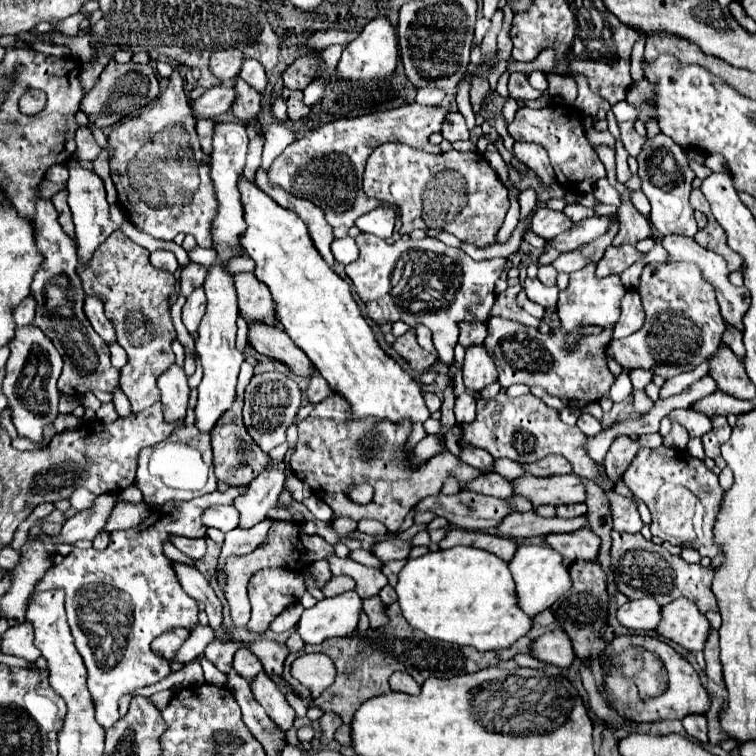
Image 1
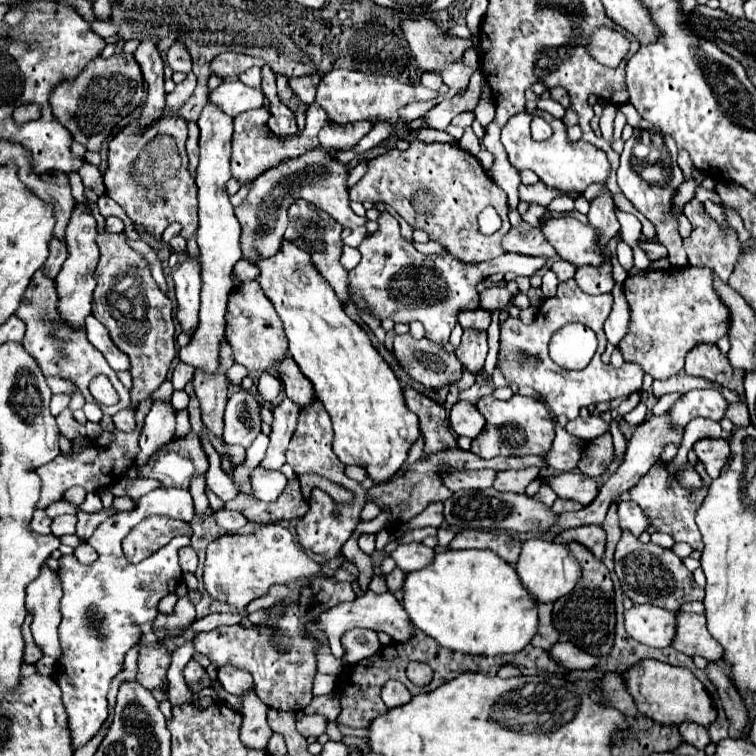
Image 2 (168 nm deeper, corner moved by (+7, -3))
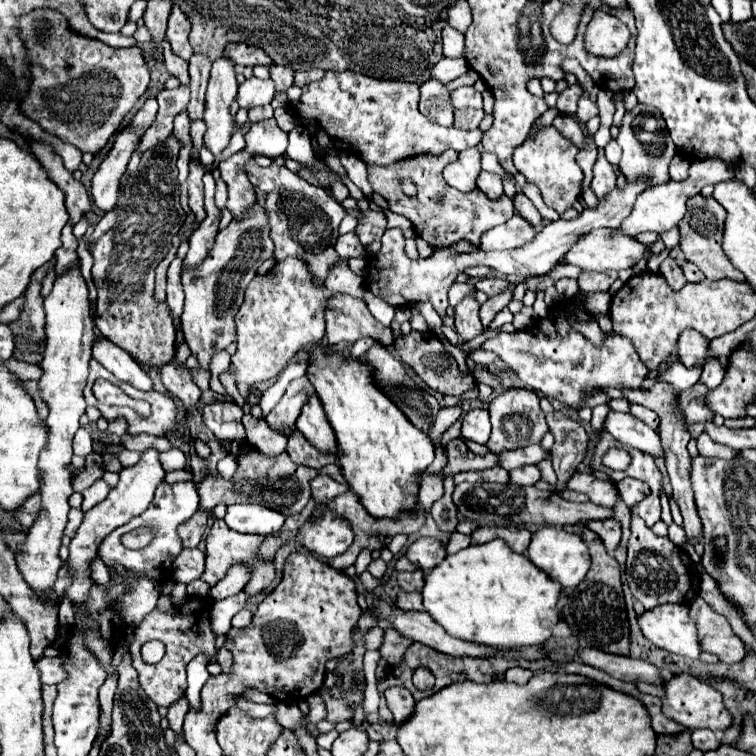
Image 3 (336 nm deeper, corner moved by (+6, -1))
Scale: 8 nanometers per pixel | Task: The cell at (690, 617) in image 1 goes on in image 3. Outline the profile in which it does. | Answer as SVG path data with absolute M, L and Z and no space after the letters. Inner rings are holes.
M700 596L690 604L690 618L694 620L704 652L716 654L724 664L734 664L744 658L744 642L732 632L728 620L716 614Z

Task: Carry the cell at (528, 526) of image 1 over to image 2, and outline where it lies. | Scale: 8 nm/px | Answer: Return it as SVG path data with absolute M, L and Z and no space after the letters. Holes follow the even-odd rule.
M667 414L647 418L643 424L639 424L639 426L635 428L633 438L631 438L629 444L627 444L625 462L623 462L623 464L619 466L619 470L617 470L615 474L611 474L609 480L601 486L597 498L595 498L591 504L587 504L587 506L583 506L581 510L577 510L577 512L565 512L565 514L561 514L557 526L553 526L551 532L553 532L553 534L559 534L559 532L563 532L563 530L567 530L567 528L587 526L587 524L599 526L599 524L605 520L605 514L607 514L607 508L609 508L611 500L619 498L625 490L631 490L631 488L639 482L639 478L647 474L647 470L659 460L659 454L663 452L663 446L665 446L665 444L671 442L671 444L677 444L677 446L679 446L679 444L681 444L681 438L683 438L683 430L671 430L671 418L667 418Z

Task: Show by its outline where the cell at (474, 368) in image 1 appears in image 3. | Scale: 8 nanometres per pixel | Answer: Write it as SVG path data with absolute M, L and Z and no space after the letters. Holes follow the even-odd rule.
M474 294L472 296L466 296L458 306L456 306L456 332L468 342L468 340L474 340L476 336L484 334L484 326L478 318L478 308L480 304L474 300Z

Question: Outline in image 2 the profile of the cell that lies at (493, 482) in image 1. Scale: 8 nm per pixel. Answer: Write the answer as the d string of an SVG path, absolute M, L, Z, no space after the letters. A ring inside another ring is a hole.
M523 468L523 470L505 470L505 472L497 472L495 490L501 492L525 492L527 484L533 482L539 476L539 468Z

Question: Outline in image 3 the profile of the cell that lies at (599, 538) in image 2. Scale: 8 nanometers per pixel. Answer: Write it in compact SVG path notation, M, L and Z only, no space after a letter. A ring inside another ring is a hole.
M608 518L608 520L590 520L586 526L602 538L608 552L612 552L616 548L616 544L620 542L620 524L612 518Z

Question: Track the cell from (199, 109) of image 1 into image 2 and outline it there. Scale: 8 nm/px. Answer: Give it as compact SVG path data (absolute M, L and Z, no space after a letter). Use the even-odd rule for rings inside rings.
M227 80L209 94L209 102L219 106L229 116L239 116L241 112L263 108L265 96L259 88L249 88L239 80Z

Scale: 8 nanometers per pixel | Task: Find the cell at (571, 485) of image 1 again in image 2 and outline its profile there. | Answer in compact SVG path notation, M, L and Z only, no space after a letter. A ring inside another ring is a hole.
M565 472L565 474L553 476L549 478L549 484L559 494L559 498L575 500L575 502L581 502L583 506L591 504L599 494L597 480L587 478L585 474L579 474L579 472Z

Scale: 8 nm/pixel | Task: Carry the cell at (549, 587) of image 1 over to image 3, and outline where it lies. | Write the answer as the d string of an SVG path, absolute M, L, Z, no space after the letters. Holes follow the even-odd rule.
M540 528L534 532L528 546L528 560L556 580L562 588L576 588L590 568L590 554L582 538L578 534L568 534L562 528Z

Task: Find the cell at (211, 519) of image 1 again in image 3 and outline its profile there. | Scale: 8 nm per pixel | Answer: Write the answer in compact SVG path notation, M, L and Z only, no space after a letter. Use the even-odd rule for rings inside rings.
M234 504L228 506L224 522L228 528L236 532L248 532L248 534L274 534L282 528L284 516L280 512L264 508L260 504Z

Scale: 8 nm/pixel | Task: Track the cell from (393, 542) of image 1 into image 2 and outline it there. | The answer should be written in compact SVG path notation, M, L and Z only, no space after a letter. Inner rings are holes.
M401 544L395 548L395 552L391 554L391 558L397 562L397 568L401 568L403 572L415 572L425 568L427 564L433 562L435 558L435 550L427 548L425 544Z

